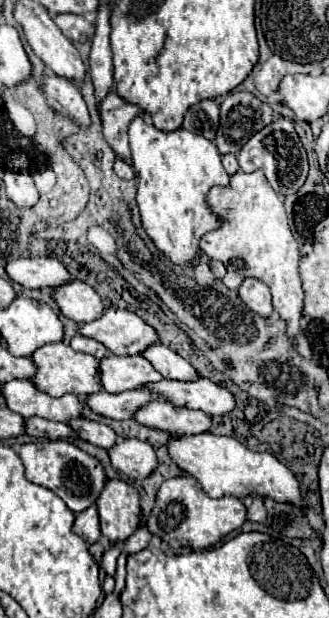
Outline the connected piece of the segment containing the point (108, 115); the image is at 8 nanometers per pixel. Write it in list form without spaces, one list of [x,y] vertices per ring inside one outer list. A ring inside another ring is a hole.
[[[114,88],[106,94],[106,98],[100,102],[100,116],[104,124],[104,136],[106,142],[122,156],[126,162],[130,162],[130,148],[128,148],[128,124],[134,116],[142,114],[142,108],[136,104],[130,104],[122,100]]]

